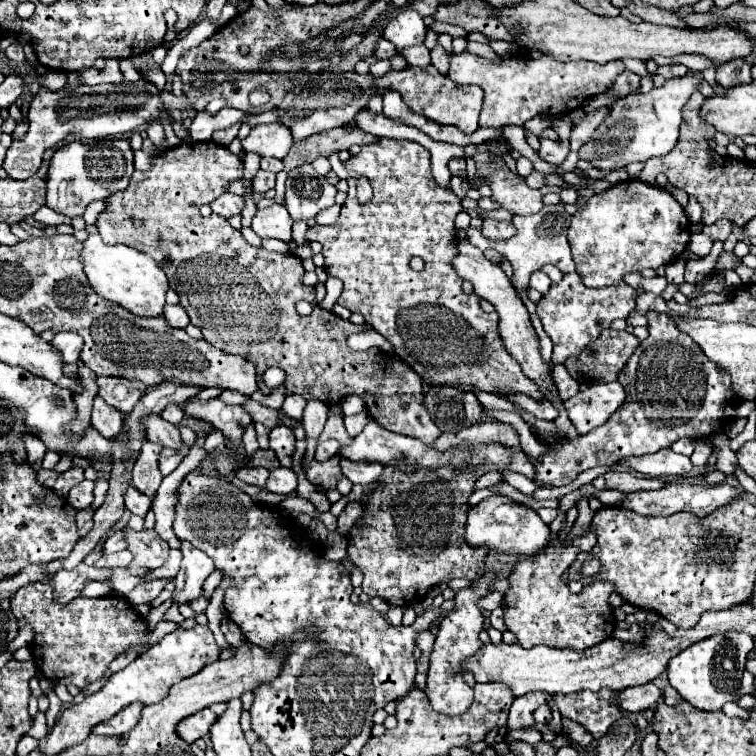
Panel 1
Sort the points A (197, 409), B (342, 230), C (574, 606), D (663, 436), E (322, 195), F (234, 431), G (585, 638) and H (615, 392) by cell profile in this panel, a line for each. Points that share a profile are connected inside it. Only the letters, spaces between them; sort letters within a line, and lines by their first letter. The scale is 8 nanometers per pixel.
A F
B
C G
D
E
H

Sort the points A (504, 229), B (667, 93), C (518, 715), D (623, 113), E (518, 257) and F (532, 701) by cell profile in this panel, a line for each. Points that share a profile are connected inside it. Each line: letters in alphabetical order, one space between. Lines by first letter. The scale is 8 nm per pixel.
A
B D
C F
E

